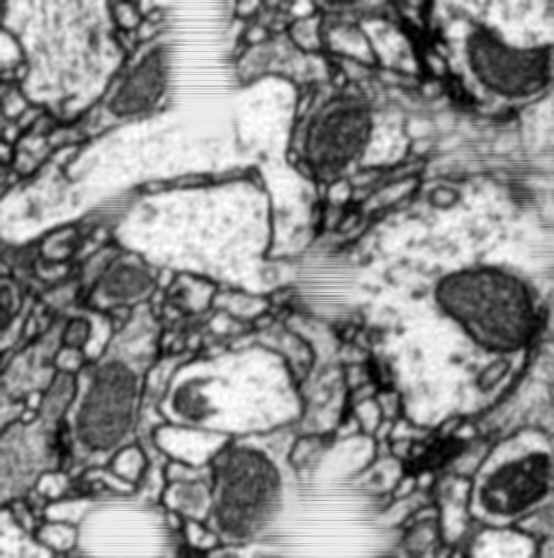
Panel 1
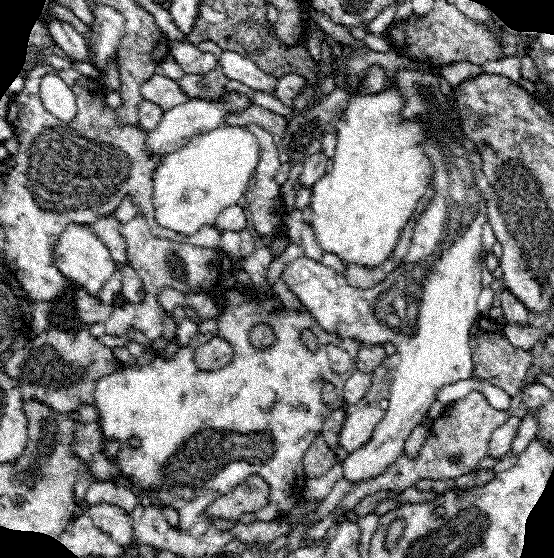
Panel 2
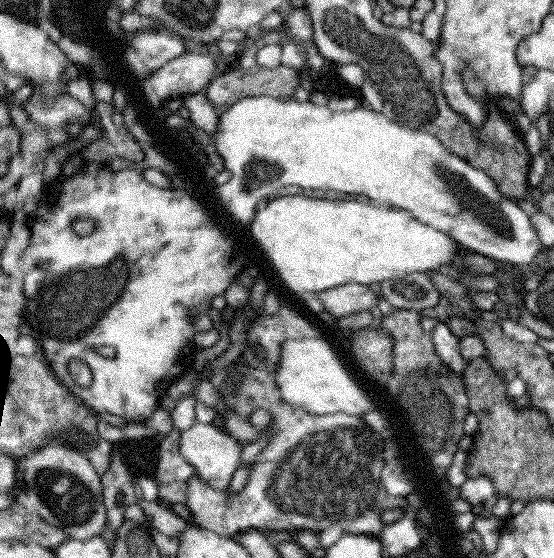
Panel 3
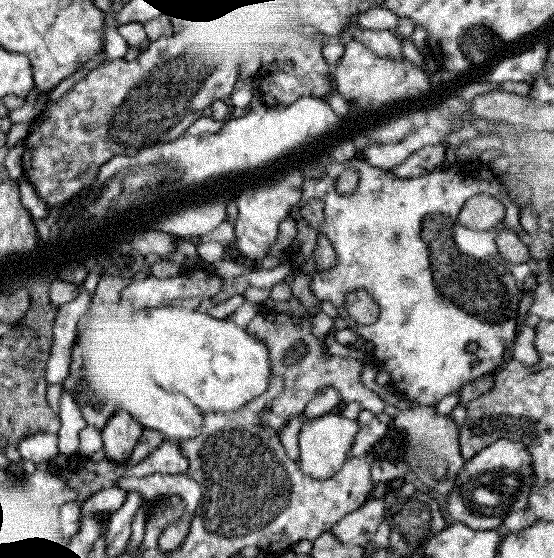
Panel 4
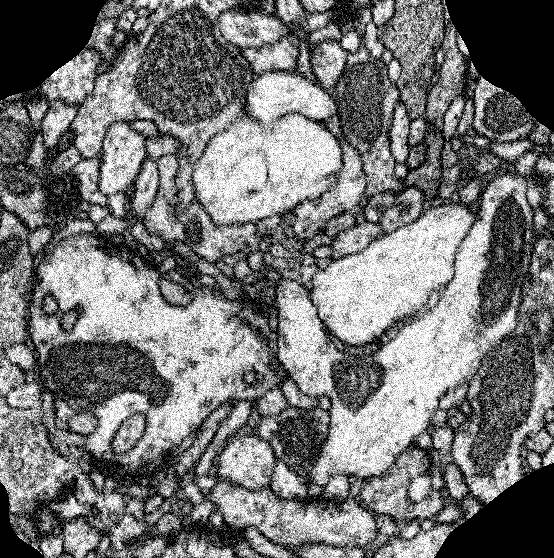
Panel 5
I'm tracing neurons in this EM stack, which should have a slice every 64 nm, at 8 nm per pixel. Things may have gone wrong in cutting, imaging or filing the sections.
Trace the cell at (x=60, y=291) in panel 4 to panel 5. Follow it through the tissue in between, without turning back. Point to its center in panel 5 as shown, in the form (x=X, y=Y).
(x=415, y=134)

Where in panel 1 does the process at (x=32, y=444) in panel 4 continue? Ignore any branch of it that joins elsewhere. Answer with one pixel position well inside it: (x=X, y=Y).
(x=54, y=485)

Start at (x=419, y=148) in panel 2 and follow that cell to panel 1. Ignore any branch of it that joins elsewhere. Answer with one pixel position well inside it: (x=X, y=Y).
(x=230, y=233)

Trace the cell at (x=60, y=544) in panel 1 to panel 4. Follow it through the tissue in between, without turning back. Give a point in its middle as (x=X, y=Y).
(x=70, y=517)

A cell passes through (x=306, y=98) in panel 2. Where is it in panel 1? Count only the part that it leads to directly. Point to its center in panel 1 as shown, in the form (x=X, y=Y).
(x=78, y=331)

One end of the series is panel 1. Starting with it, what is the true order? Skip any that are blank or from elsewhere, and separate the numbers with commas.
1, 3, 5, 4, 2

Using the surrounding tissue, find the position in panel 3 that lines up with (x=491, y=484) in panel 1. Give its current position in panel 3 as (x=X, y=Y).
(x=85, y=492)

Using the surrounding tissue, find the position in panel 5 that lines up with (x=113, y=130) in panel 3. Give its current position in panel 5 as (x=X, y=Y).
(x=175, y=488)

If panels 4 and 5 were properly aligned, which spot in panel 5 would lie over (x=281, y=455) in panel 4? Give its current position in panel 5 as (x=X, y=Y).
(x=159, y=117)

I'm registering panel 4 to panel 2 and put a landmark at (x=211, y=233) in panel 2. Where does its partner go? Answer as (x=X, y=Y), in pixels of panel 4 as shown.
(x=249, y=332)

